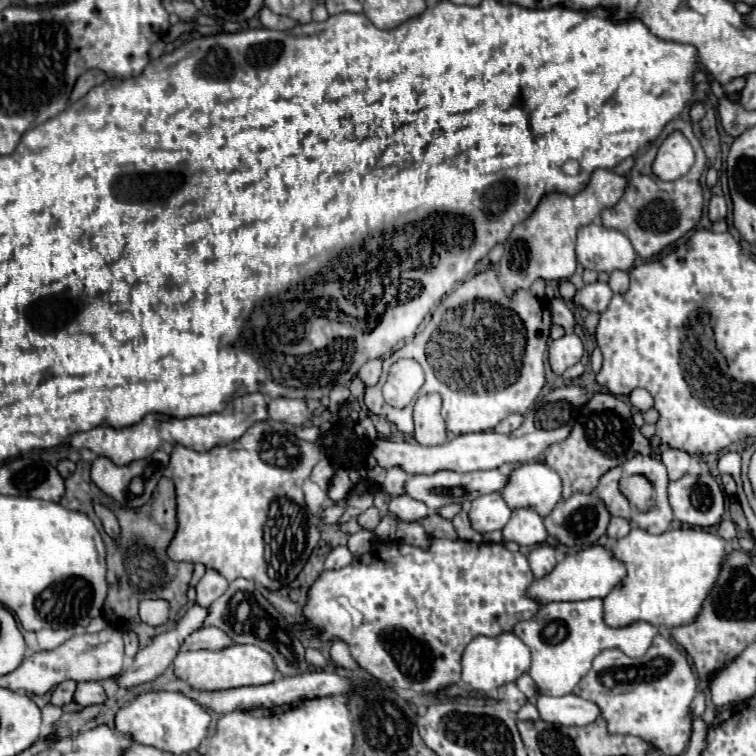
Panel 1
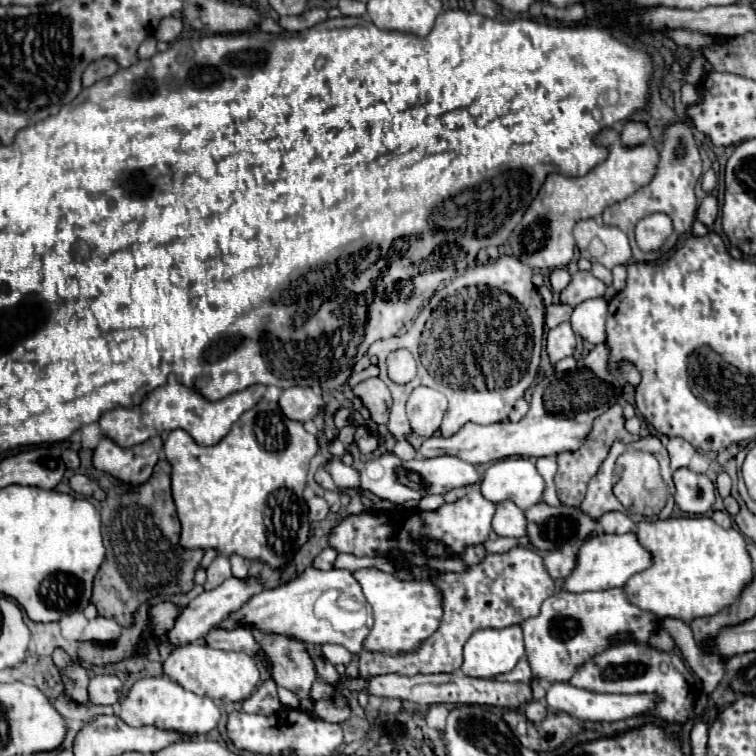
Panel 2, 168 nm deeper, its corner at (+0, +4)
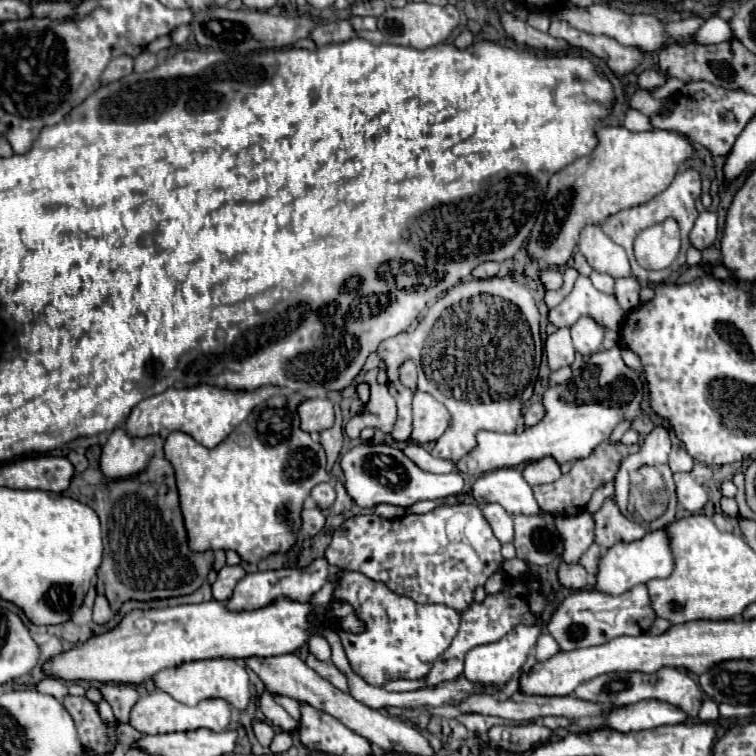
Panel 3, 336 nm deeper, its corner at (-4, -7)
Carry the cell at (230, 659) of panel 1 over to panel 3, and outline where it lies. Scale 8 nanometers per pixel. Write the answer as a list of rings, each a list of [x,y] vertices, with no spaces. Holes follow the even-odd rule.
[[[196,660],[196,662],[186,662],[174,668],[160,670],[154,678],[154,686],[166,694],[170,694],[174,700],[180,700],[182,704],[194,706],[200,700],[206,698],[224,698],[228,700],[230,706],[236,706],[244,710],[250,704],[250,682],[248,682],[248,672],[242,662],[238,660]]]

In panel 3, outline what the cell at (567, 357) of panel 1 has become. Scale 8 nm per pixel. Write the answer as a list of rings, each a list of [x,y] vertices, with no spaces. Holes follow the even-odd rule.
[[[560,328],[546,338],[546,356],[550,370],[558,370],[562,366],[570,366],[574,362],[574,346],[568,328]]]

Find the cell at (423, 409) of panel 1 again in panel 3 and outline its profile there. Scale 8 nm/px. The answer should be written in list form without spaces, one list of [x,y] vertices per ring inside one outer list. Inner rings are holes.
[[[418,392],[414,396],[414,430],[410,440],[416,444],[436,442],[450,424],[450,412],[434,396]]]

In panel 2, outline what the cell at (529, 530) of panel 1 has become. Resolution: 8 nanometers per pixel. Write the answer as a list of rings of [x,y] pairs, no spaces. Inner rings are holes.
[[[502,501],[496,505],[496,517],[492,519],[492,529],[500,537],[524,537],[526,535],[526,515],[512,501]]]

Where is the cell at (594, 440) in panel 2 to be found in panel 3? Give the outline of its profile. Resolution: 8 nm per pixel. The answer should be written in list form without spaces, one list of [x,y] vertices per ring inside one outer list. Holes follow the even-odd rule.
[[[600,444],[588,458],[582,460],[574,460],[572,462],[572,470],[568,474],[562,474],[560,480],[552,482],[552,484],[540,484],[534,486],[534,498],[540,506],[542,512],[548,512],[552,516],[576,516],[584,510],[584,506],[588,504],[592,492],[602,484],[602,482],[610,482],[614,478],[614,474],[620,468],[620,460],[638,452],[640,446],[632,444],[632,446],[624,446],[624,444]]]

